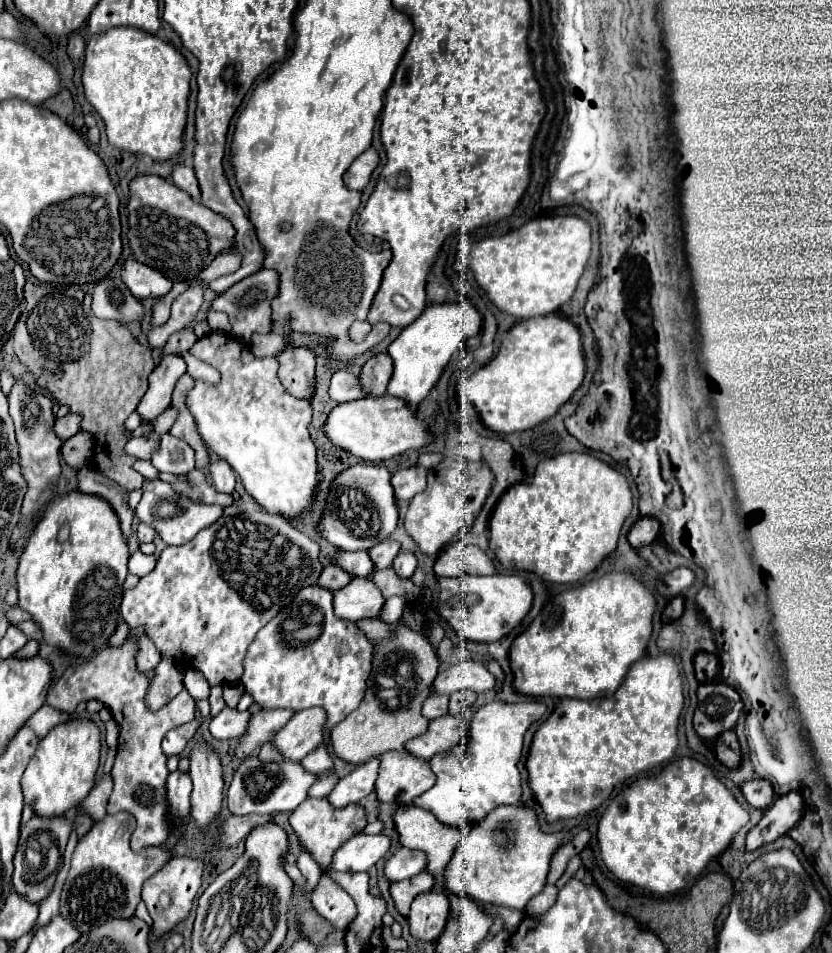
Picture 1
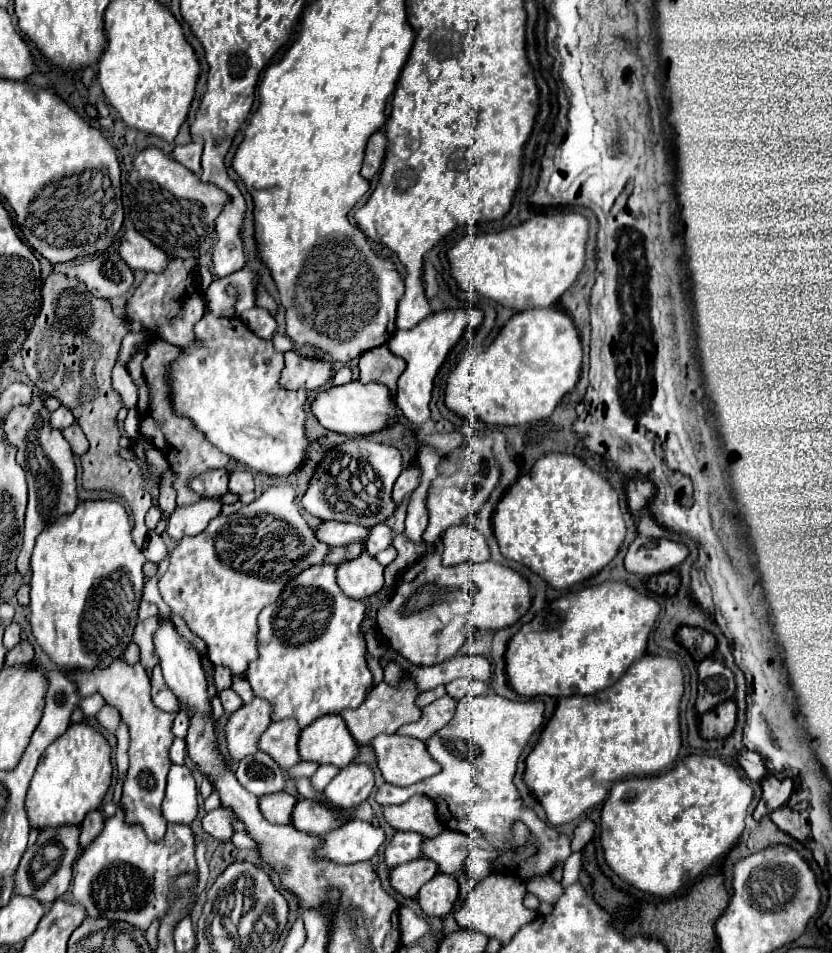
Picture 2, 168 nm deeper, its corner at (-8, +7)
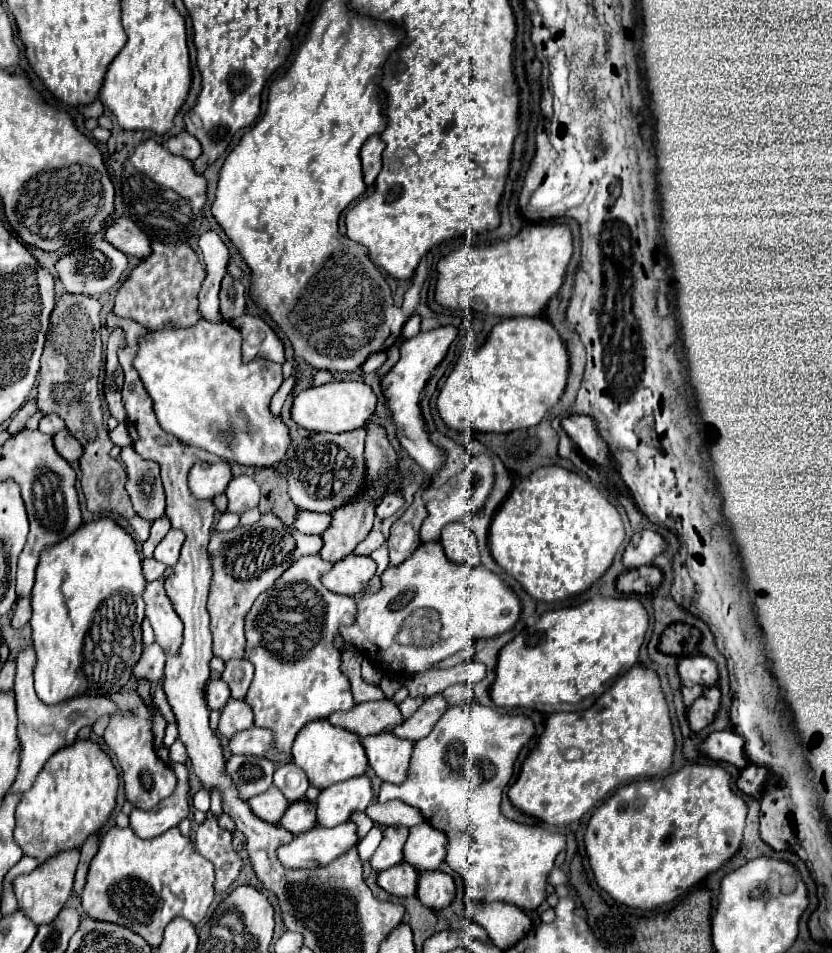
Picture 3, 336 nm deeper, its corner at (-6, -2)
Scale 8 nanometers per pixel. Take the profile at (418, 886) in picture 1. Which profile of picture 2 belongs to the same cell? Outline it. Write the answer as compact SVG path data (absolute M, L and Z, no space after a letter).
M417 858L407 864L395 866L389 872L391 886L407 898L415 898L419 888L437 874L437 864L427 858Z

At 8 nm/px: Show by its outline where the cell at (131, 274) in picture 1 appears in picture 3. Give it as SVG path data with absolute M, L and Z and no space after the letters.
M127 217L121 219L113 219L107 229L105 229L105 239L119 249L125 255L133 255L139 261L143 261L149 251L151 251L151 243L145 237L145 233Z

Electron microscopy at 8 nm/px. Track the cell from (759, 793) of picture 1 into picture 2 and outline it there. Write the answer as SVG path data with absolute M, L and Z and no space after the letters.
M743 748L743 750L737 754L737 762L741 764L741 768L745 770L745 774L747 774L753 782L759 782L759 780L767 774L767 768L765 768L761 756L759 756L757 752L753 752L753 750L745 750L745 748Z

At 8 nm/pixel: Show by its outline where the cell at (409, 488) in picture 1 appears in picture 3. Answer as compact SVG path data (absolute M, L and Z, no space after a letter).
M389 491L389 493L385 493L385 497L381 499L381 503L377 505L375 513L377 513L381 519L387 519L387 517L395 515L395 513L403 507L403 503L405 503L405 499L403 499L401 491Z

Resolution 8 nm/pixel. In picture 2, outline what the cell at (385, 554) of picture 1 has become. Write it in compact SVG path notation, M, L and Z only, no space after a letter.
M385 522L373 526L369 530L369 536L367 536L367 542L365 542L365 550L375 556L377 552L385 550L387 546L391 546L391 540L393 540L393 532L389 530L389 526Z

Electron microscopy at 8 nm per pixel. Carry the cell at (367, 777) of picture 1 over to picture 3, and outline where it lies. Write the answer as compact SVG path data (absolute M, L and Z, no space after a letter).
M365 775L335 783L317 797L317 821L319 825L345 823L353 811L365 811L371 799L371 781Z

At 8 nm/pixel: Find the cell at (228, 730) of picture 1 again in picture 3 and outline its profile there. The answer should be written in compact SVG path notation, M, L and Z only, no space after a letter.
M209 681L207 683L207 689L205 689L205 695L207 695L207 705L209 709L223 709L227 705L227 701L231 699L231 691L227 687L225 681Z

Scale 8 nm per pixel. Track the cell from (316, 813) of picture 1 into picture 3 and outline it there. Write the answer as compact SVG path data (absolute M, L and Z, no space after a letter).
M297 801L291 803L285 815L279 819L279 827L291 831L293 835L305 833L317 825L317 813L315 813L315 801Z

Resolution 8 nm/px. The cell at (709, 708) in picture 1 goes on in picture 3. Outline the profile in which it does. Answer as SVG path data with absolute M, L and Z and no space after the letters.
M695 655L695 657L681 657L679 659L679 677L681 677L681 691L685 705L693 705L709 685L719 685L719 671L713 659Z

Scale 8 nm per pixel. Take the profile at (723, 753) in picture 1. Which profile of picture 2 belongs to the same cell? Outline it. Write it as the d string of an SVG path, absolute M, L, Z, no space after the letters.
M733 700L719 702L713 710L701 714L699 734L705 740L729 736L733 732L733 728L735 728L735 714L737 714L737 706L735 706Z

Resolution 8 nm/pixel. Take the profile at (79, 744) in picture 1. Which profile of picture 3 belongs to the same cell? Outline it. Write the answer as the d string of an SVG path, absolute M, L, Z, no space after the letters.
M77 739L73 745L67 745L65 749L59 749L53 757L49 757L49 761L39 771L33 787L23 795L15 813L15 843L23 849L25 855L39 859L39 863L55 853L77 849L91 833L97 833L107 823L109 813L115 807L117 787L117 769L113 767L109 755L103 753L97 743L89 739Z

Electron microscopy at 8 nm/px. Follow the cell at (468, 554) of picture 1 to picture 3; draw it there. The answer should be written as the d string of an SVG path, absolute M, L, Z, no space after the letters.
M449 523L441 533L441 545L445 555L453 563L465 563L471 567L481 565L481 553L477 537L465 527L465 523Z

